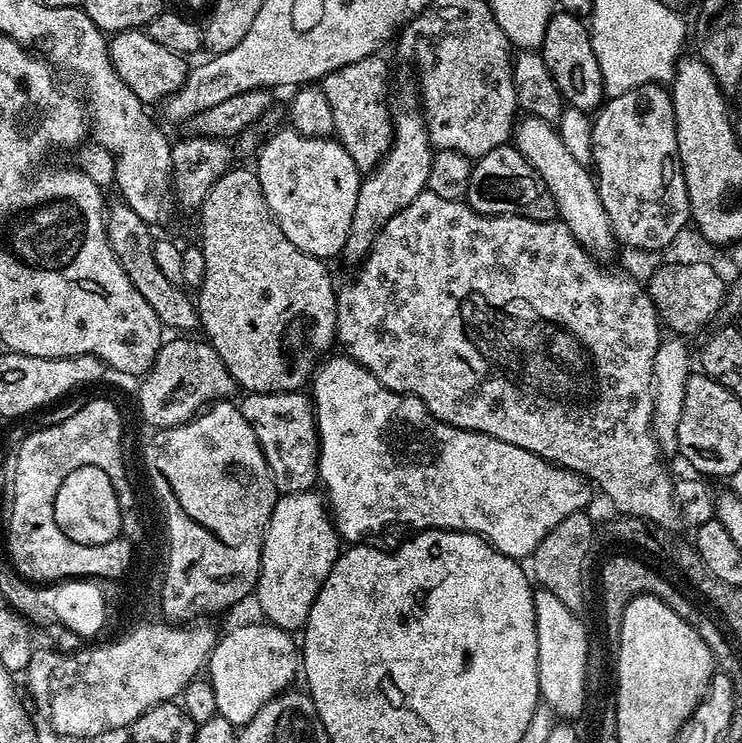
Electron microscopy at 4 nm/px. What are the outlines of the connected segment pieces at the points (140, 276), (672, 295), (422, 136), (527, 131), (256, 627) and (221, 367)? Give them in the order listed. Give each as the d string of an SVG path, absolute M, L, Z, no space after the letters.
M116 202L113 208L111 205L106 216L106 223L108 241L122 270L126 270L130 282L134 282L134 290L138 290L138 294L142 294L142 298L150 302L150 310L158 314L161 325L165 329L177 328L180 331L177 333L180 334L191 333L188 331L192 327L195 329L198 324L196 305L193 297L183 287L178 286L177 281L166 278L166 274L158 270L158 262L154 262L153 229L142 218L138 218L138 214L134 214L134 210L130 210L130 206L123 202Z
M671 262L665 265L665 268L653 274L652 281L647 281L648 296L654 302L661 321L676 331L673 333L688 338L691 332L706 327L719 314L720 307L725 307L726 280L710 265L680 265Z
M395 89L390 100L390 115L392 117L392 145L389 146L384 159L371 169L361 179L358 190L358 203L354 206L354 218L350 221L350 234L346 234L346 246L344 247L343 259L359 265L368 259L368 251L374 246L374 238L418 194L422 194L428 187L430 178L430 164L434 151L432 140L428 137L428 121L424 119L422 105L417 89Z
M525 115L515 125L514 147L524 155L526 162L530 162L530 166L534 166L534 170L538 170L550 194L554 194L559 219L568 227L570 234L574 234L576 241L597 258L610 255L618 241L612 231L610 218L602 206L593 173L582 162L578 162L570 150L566 150L559 131L547 120Z
M261 622L241 628L233 627L231 631L225 636L223 633L217 639L216 647L213 648L206 665L206 679L214 690L217 713L231 724L243 726L250 722L250 718L254 718L254 714L258 714L262 705L279 696L281 692L289 691L295 685L292 683L298 680L298 673L302 668L302 656L298 651L297 641L296 644L292 641L293 633L283 632L273 624Z
M192 338L165 339L152 367L144 373L139 381L140 393L136 400L140 403L140 416L149 424L149 429L176 428L179 424L187 424L194 416L199 416L205 408L229 399L238 385L230 370L218 358L212 345Z

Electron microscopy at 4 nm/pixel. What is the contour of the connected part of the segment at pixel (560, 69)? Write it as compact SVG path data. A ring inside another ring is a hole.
M563 10L553 12L544 31L539 54L546 62L546 70L550 70L558 90L564 95L565 105L591 113L604 103L606 93L602 70L594 54L589 25L581 17Z

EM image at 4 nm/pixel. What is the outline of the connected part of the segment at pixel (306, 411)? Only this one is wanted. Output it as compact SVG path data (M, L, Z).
M303 391L250 392L238 407L254 430L262 454L270 466L272 481L280 494L315 489L320 471L320 438L316 434L314 405Z

